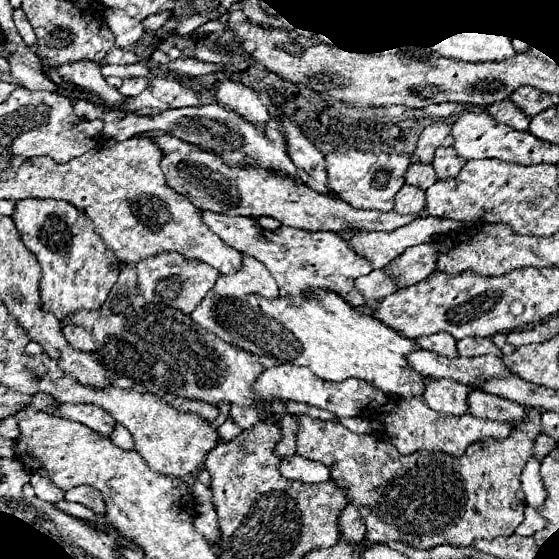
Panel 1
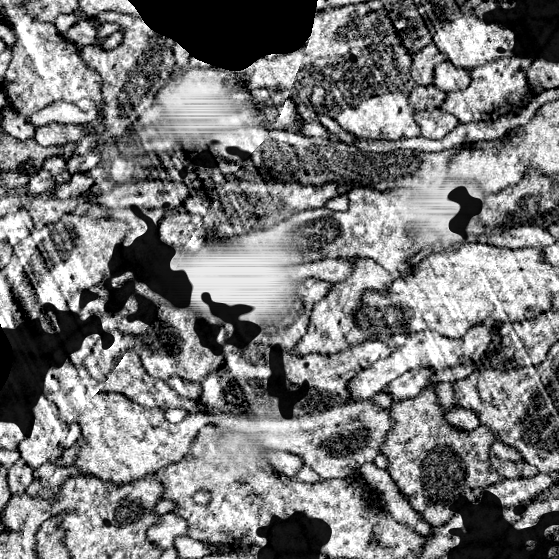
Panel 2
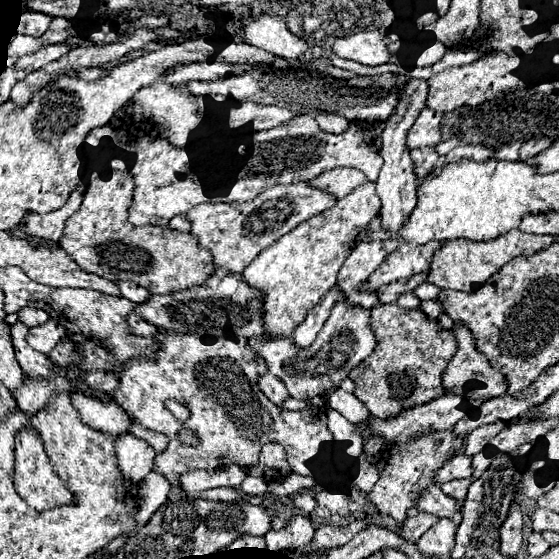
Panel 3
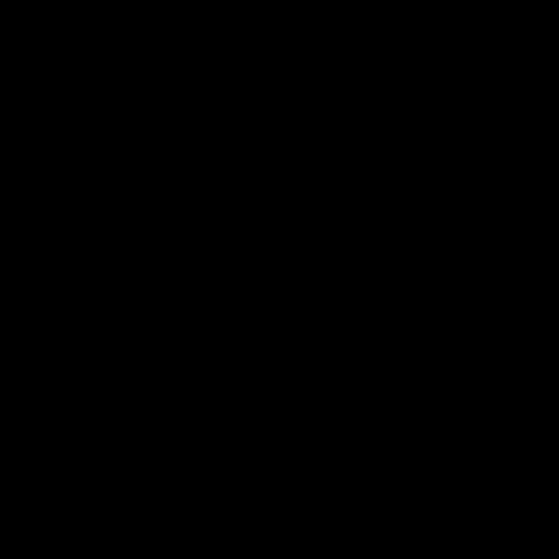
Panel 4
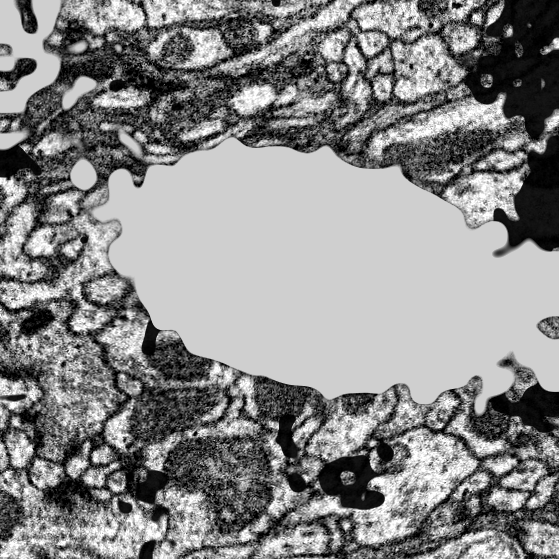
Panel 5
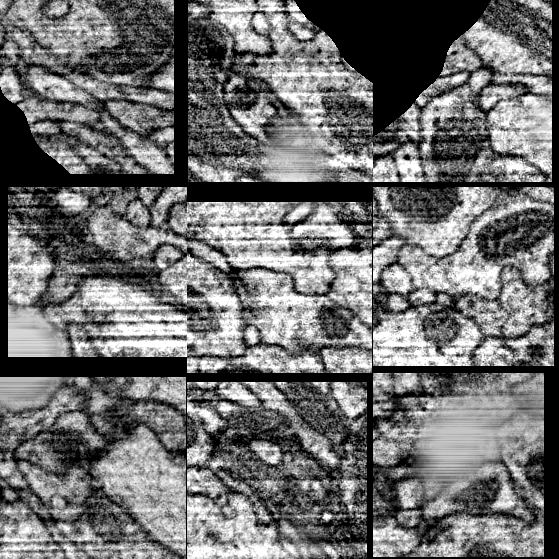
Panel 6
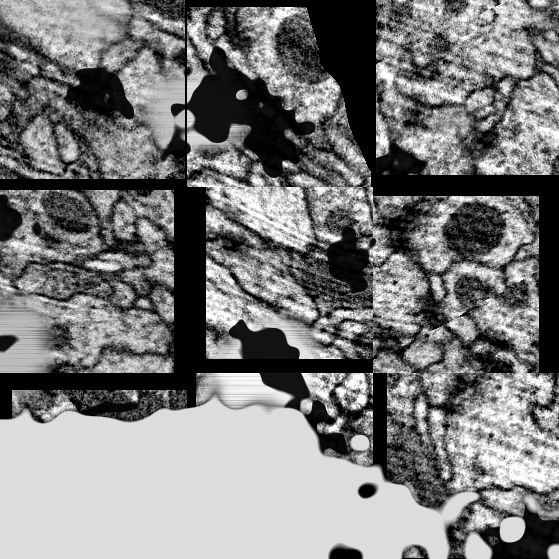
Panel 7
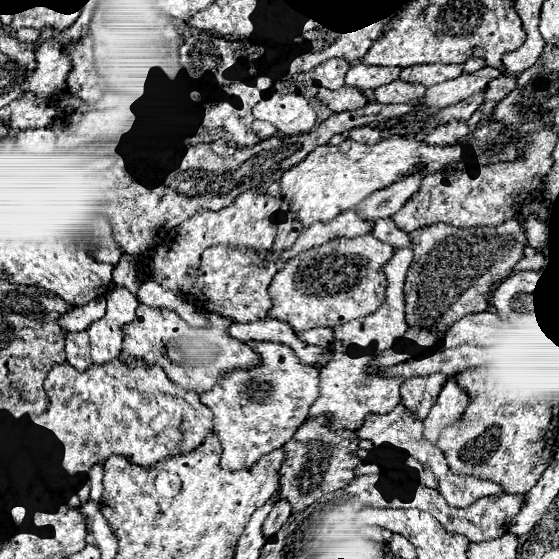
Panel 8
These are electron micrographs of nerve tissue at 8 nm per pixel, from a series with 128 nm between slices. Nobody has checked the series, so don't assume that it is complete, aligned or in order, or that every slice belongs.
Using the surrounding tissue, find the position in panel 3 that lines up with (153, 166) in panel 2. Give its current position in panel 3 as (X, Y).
(147, 38)

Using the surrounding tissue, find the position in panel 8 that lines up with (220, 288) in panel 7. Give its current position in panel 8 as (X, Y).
(489, 154)

